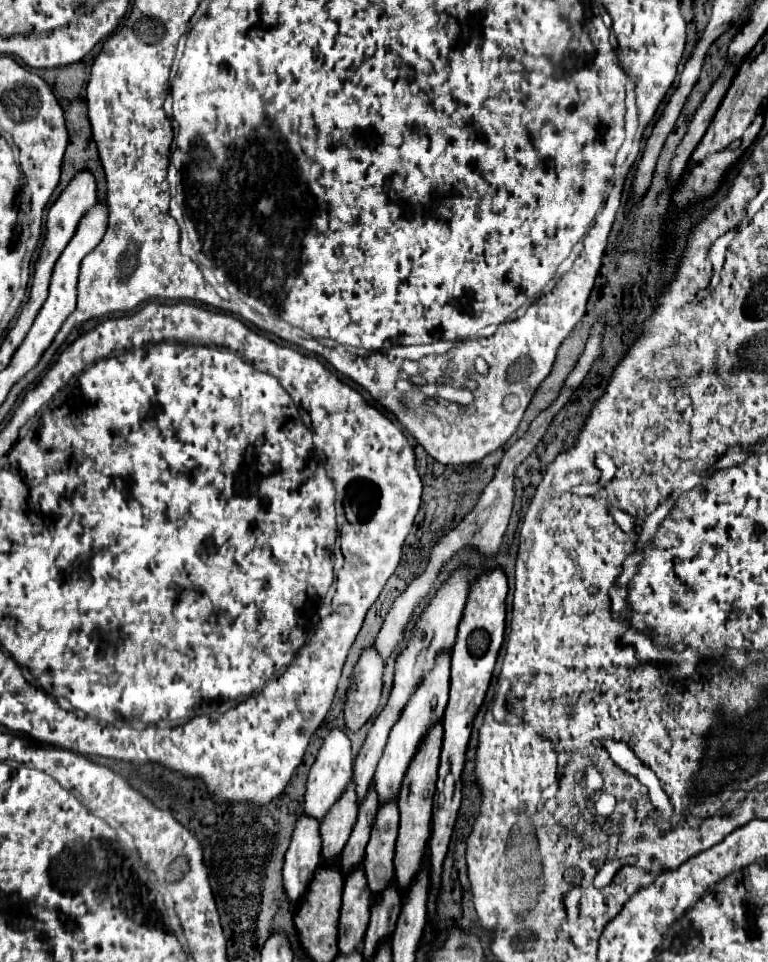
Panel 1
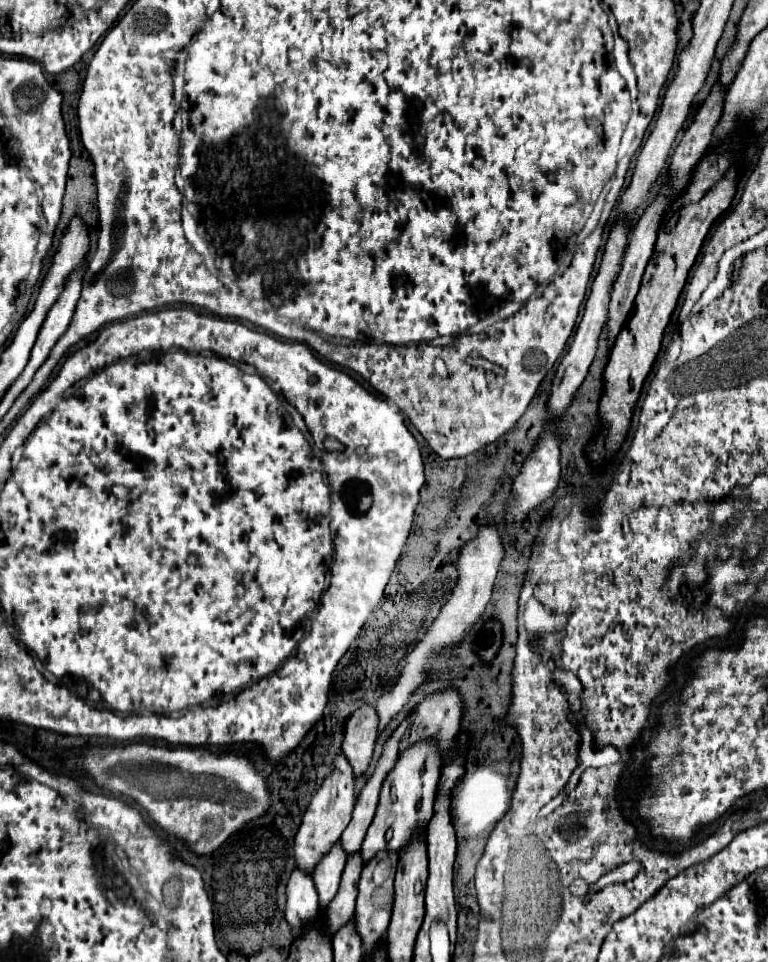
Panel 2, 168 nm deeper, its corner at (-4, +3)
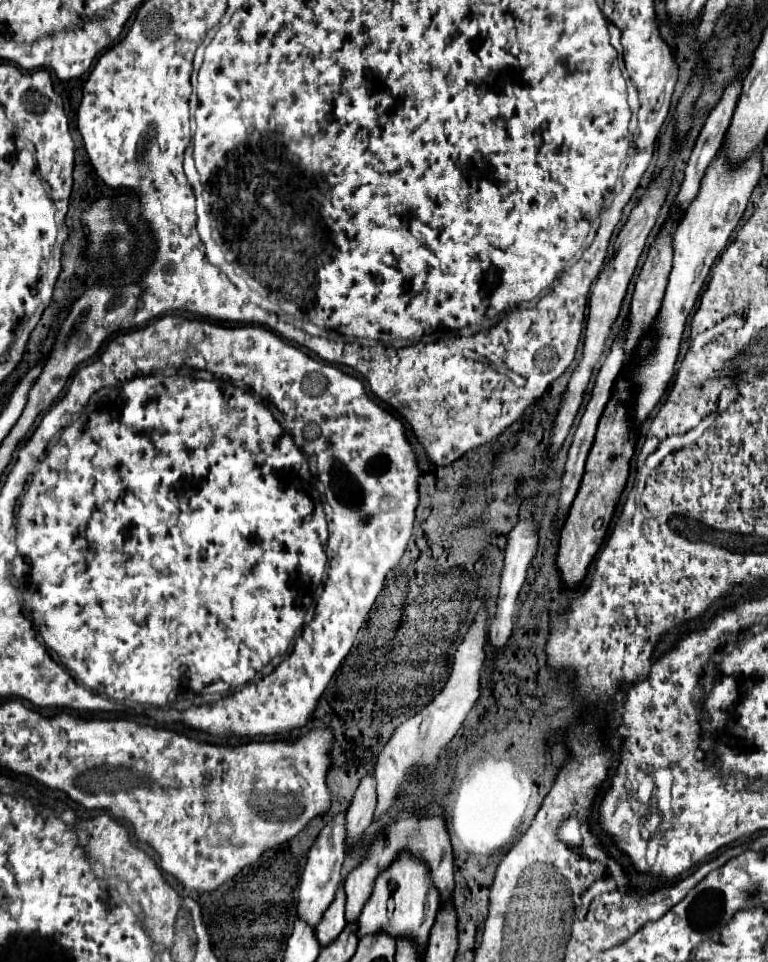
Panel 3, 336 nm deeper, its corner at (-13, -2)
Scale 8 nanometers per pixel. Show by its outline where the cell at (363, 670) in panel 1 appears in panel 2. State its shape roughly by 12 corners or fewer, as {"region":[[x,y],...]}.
{"region":[[375,707],[357,709],[345,725],[343,755],[355,777],[369,771]]}

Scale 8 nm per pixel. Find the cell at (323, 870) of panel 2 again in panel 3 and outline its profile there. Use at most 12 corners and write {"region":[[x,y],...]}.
{"region":[[340,884],[320,924],[320,946],[342,932],[346,924],[346,892]]}

